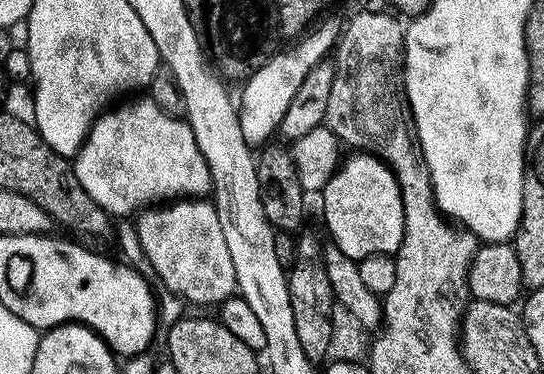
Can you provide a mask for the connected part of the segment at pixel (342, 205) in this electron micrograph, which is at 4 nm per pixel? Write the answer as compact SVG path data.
M354 153L350 160L343 162L320 192L322 215L330 230L333 246L339 247L348 258L355 261L369 255L393 256L404 237L404 201L400 193L394 170L383 159L369 153Z

